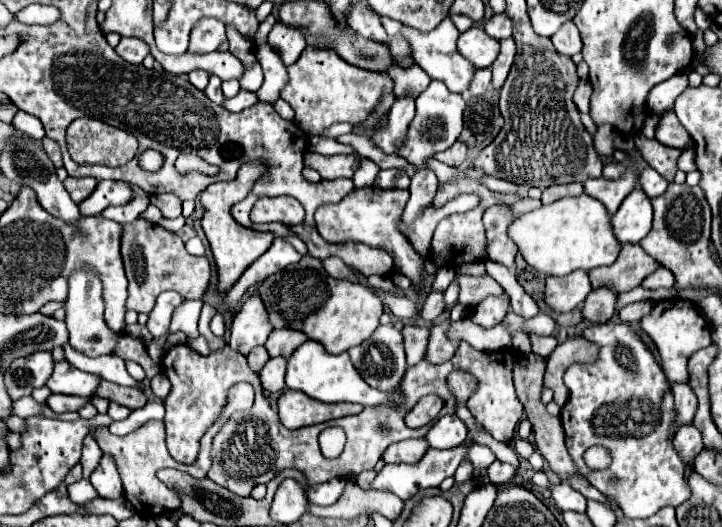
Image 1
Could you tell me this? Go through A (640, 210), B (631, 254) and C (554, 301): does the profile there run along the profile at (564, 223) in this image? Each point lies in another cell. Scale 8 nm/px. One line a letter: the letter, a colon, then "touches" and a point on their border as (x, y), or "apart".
A: touches (613, 232)
B: touches (607, 264)
C: touches (568, 273)

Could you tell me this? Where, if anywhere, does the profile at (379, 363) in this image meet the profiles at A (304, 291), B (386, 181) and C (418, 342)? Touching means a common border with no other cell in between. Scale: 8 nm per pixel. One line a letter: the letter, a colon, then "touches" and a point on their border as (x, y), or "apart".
A: touches (365, 340)
B: apart
C: touches (404, 348)

